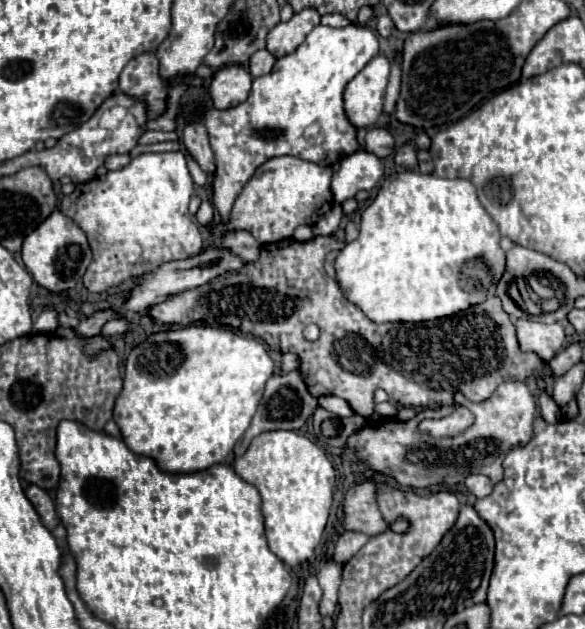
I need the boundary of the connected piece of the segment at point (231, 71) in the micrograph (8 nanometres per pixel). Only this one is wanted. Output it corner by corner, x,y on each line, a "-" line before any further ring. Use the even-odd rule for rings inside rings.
224,66
218,72
214,72
210,82
210,98
212,106
218,110
238,106
244,102
250,94
252,76
244,66

